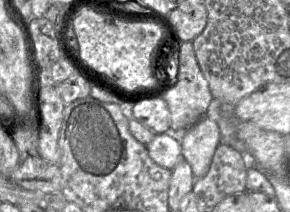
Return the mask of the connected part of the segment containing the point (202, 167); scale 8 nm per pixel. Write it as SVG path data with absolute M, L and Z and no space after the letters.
M204 116L187 128L180 142L182 158L191 166L195 178L201 178L209 171L216 148L221 142L218 124Z

